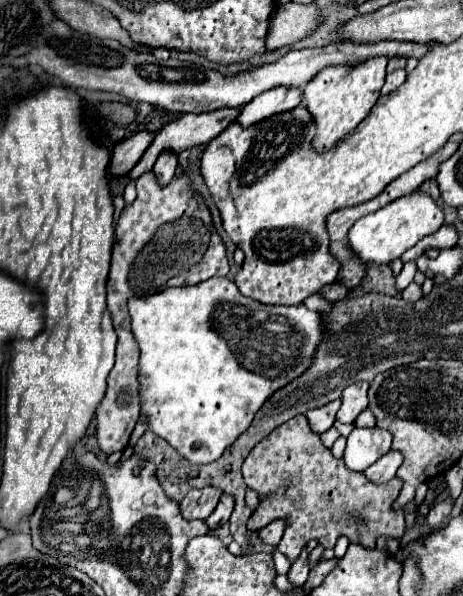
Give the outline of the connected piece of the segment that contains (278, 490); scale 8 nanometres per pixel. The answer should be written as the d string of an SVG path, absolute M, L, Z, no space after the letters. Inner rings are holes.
M296 415L260 441L246 457L242 475L246 485L260 495L260 505L248 519L248 531L260 531L268 523L284 519L286 529L278 551L290 561L296 561L304 545L312 539L324 549L332 549L336 539L344 535L350 543L372 549L376 537L386 535L400 539L406 531L404 511L392 509L400 495L402 481L394 477L388 483L376 485L368 481L364 473L350 471L342 459L334 459L330 449L324 449L320 435L310 431L304 415ZM354 513L360 515L364 523L352 521Z

